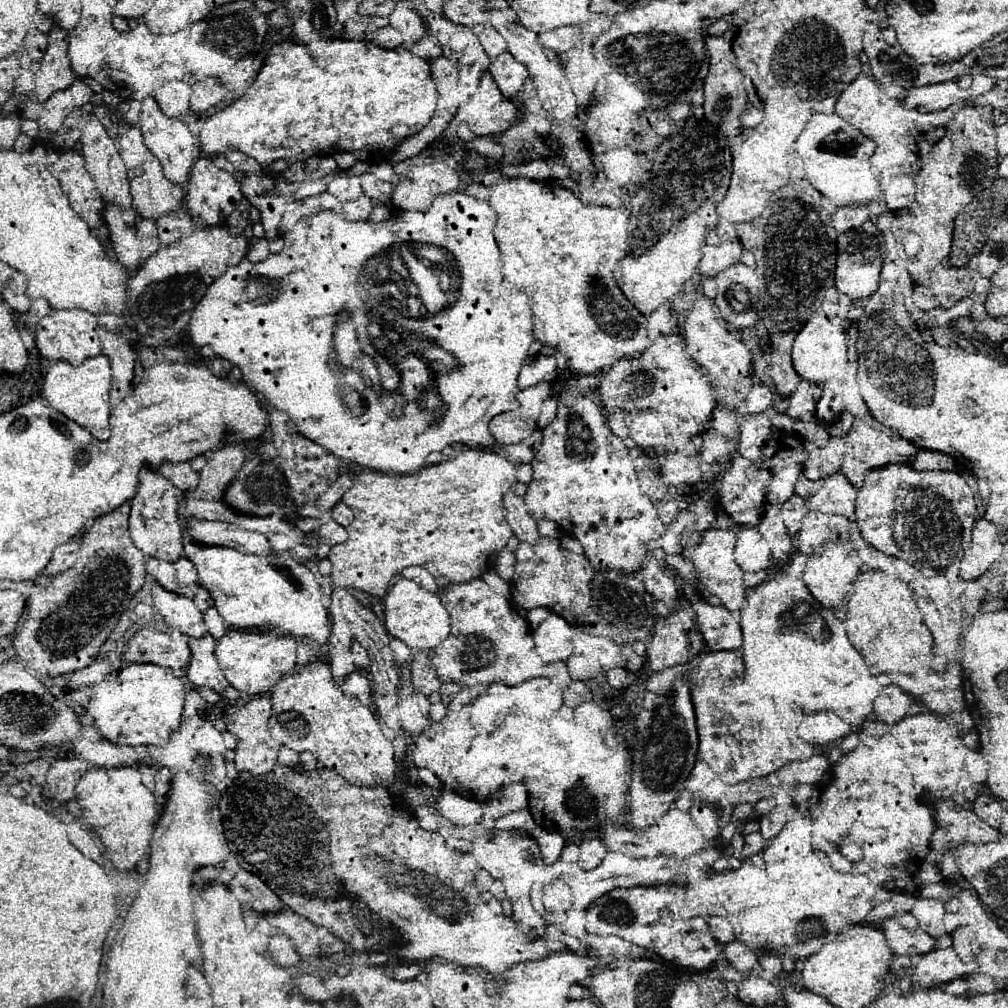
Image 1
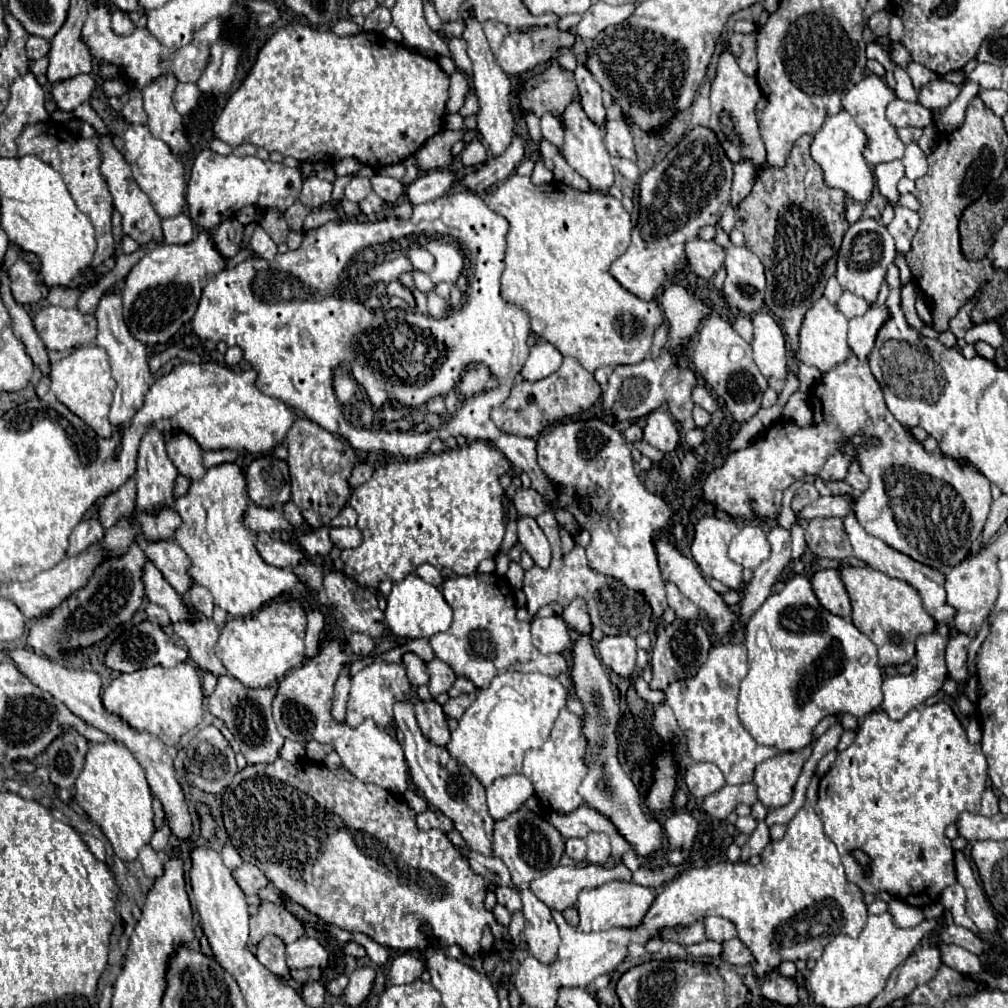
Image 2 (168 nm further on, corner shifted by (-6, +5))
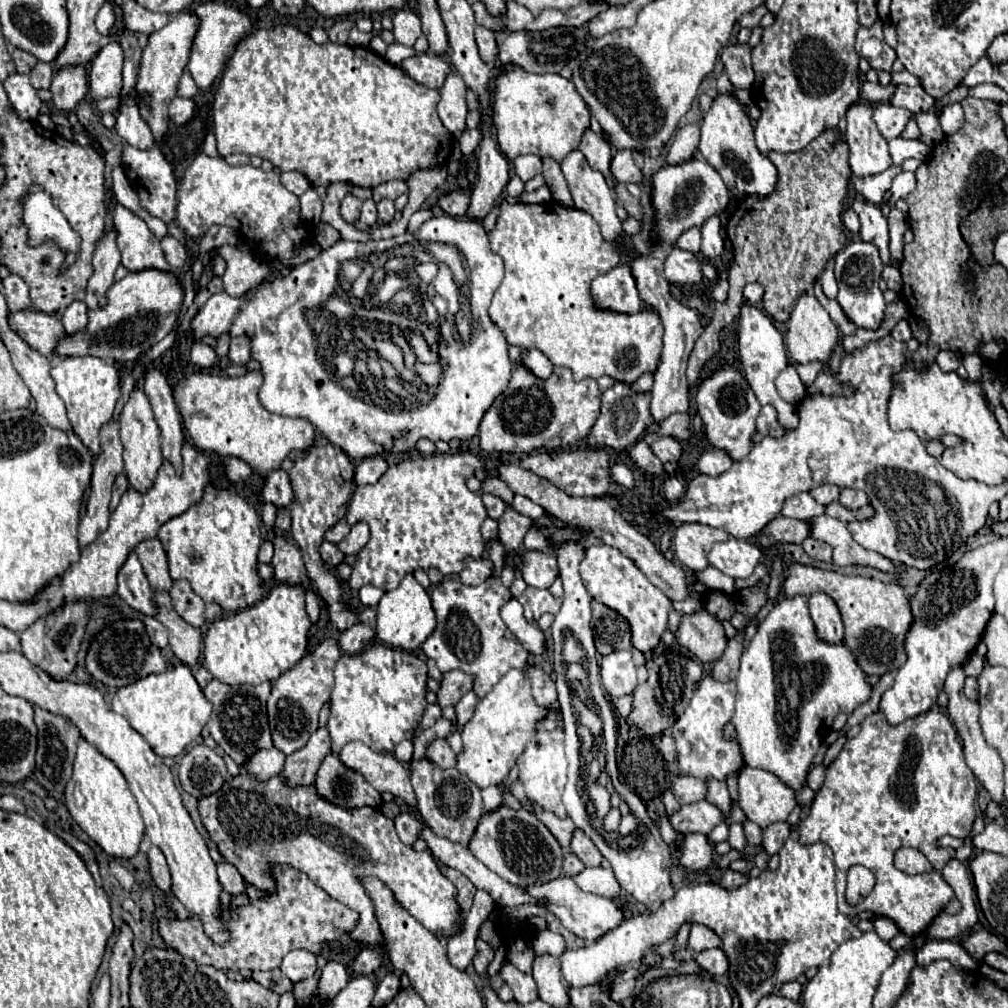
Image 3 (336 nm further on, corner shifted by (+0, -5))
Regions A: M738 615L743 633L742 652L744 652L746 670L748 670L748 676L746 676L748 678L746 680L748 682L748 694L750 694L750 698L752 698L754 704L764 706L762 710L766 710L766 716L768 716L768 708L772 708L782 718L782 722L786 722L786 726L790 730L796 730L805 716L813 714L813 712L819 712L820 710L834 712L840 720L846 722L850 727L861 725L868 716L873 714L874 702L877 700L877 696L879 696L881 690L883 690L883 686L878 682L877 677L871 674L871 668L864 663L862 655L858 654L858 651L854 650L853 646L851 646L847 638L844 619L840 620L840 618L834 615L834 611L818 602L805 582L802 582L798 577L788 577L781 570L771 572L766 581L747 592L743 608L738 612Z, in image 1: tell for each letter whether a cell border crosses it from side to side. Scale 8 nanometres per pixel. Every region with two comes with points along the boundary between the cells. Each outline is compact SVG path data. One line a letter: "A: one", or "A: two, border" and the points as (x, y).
A: one

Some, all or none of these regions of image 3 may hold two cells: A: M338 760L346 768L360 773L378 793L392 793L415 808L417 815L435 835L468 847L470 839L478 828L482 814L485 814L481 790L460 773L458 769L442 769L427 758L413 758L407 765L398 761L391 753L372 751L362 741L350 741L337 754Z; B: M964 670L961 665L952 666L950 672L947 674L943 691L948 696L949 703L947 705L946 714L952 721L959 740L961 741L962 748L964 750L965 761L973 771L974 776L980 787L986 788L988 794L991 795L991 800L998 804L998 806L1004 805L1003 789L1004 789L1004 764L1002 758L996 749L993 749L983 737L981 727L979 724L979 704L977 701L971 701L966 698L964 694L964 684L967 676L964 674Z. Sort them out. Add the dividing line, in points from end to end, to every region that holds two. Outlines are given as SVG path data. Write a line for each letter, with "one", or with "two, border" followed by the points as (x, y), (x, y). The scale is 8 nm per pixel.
A: two, border (407, 765), (409, 780), (414, 794), (414, 806)
B: one

